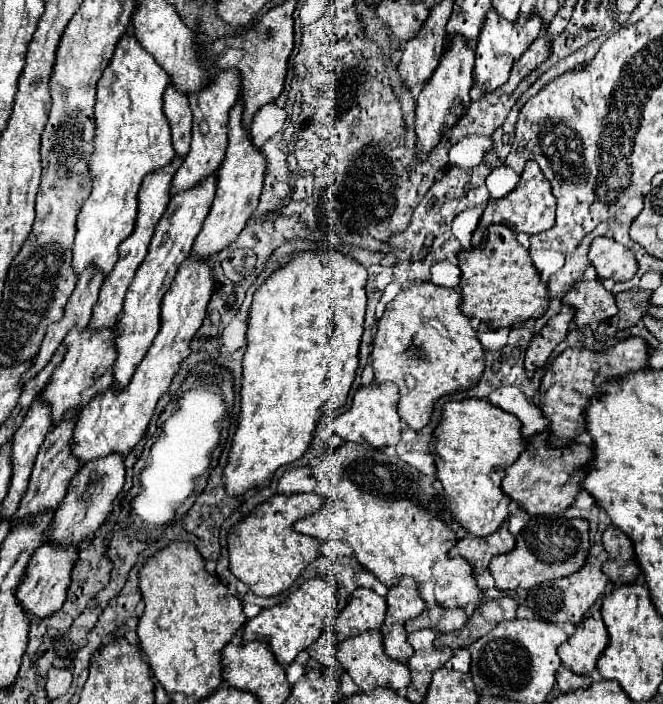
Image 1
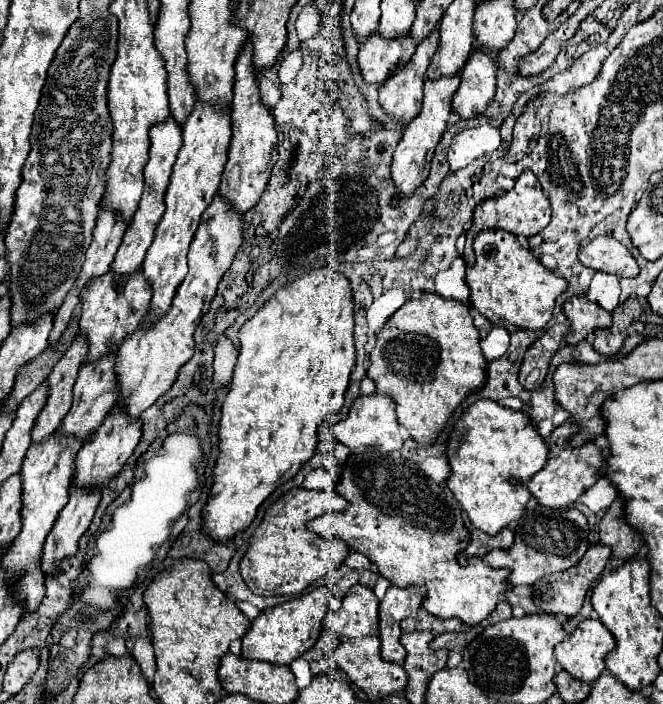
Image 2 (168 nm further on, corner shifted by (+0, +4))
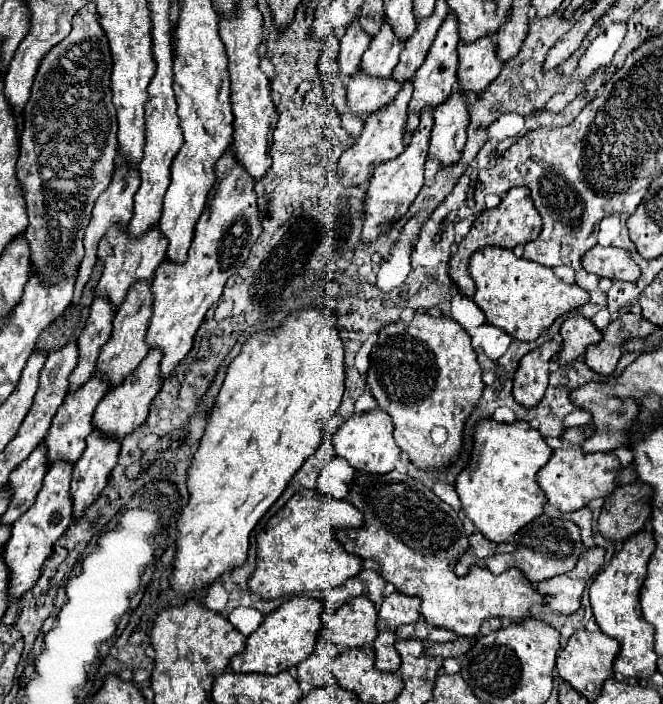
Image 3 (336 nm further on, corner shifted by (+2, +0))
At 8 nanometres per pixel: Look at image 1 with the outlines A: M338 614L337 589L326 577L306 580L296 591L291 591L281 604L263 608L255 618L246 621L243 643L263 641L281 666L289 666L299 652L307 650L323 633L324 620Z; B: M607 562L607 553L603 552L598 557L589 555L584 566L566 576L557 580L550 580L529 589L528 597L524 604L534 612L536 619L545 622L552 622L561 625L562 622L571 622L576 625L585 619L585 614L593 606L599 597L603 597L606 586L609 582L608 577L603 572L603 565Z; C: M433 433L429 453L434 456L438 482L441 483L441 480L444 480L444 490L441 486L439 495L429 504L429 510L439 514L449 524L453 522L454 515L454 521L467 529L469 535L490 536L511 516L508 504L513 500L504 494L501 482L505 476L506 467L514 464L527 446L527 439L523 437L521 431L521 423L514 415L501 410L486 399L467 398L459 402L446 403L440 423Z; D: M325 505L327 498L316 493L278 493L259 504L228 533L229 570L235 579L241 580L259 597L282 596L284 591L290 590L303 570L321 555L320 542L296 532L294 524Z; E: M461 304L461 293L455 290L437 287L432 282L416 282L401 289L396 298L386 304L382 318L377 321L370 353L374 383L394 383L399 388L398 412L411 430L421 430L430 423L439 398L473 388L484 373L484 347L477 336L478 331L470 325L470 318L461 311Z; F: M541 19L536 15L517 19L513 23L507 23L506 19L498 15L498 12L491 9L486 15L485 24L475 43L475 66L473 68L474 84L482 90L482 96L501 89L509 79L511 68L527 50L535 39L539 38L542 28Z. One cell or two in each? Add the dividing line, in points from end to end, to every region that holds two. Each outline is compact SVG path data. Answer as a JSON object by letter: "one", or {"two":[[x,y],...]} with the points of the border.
{"A":"one","B":"one","C":"one","D":"one","E":"one","F":"one"}

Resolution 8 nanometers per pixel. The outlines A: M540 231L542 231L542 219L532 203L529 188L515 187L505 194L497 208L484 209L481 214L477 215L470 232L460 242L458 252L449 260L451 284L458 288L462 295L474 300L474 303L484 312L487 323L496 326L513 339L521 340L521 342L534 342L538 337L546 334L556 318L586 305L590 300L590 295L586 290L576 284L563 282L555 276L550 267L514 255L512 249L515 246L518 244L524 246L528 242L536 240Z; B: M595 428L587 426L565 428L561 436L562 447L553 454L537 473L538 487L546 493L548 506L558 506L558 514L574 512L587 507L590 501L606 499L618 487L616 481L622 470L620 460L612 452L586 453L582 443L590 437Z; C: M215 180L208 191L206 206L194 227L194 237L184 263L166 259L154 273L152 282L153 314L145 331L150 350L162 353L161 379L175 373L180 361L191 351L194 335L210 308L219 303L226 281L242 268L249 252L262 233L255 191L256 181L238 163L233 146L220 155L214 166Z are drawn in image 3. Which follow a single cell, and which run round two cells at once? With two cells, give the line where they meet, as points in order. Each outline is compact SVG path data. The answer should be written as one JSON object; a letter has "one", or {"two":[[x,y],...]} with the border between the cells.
{"A":{"two":[[511,250],[497,245],[485,245],[469,258],[466,267],[474,286],[473,298]]},"B":"one","C":"one"}

